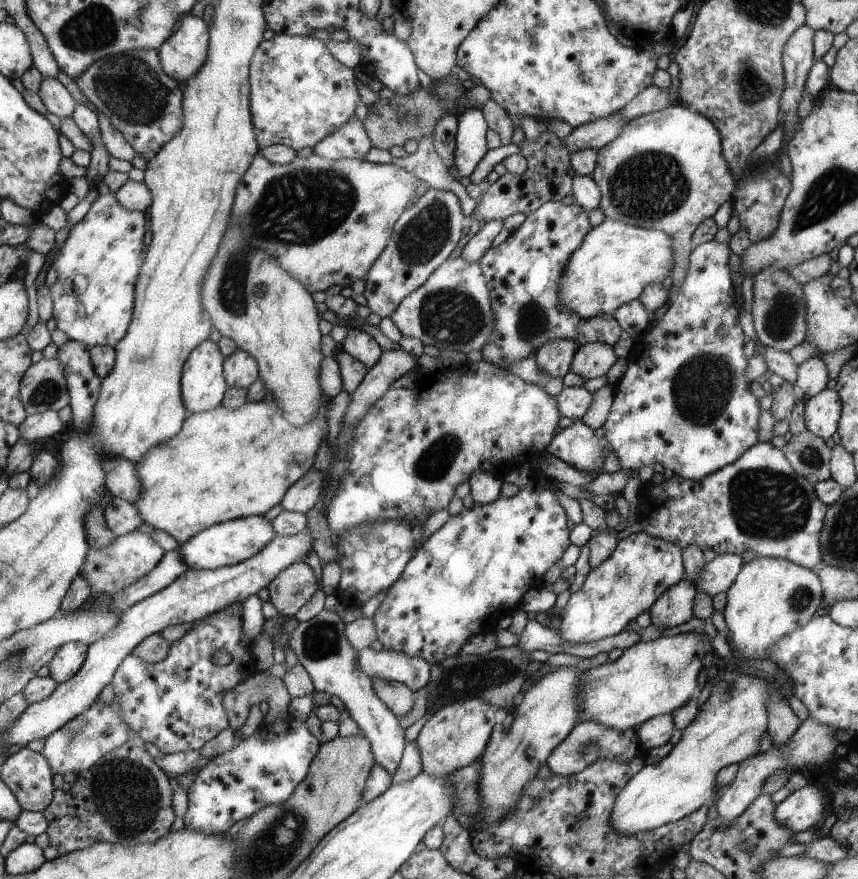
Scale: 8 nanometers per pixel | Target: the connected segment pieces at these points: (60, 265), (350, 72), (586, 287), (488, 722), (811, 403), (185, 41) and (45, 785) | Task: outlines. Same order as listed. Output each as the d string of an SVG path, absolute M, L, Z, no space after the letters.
M118 194L99 195L88 214L76 224L70 240L62 249L47 273L46 286L55 298L55 318L58 327L74 341L93 347L108 345L117 347L130 332L136 308L136 285L143 262L144 224L146 213L130 210L120 202Z
M276 33L269 40L261 42L260 46L255 50L254 56L251 58L251 114L254 122L255 134L258 136L258 143L260 149L266 149L270 145L286 145L293 148L295 151L300 148L313 148L313 146L320 142L323 138L326 138L329 134L336 132L341 126L344 126L354 116L354 110L356 110L356 100L360 100L360 94L358 94L358 86L356 86L356 76L354 76L354 69L347 67L344 63L341 63L339 59L331 53L331 49L327 46L327 43L322 40L313 37L313 35L289 35L284 33Z
M606 217L601 225L591 228L580 248L572 253L559 294L563 295L564 306L576 316L614 314L619 306L640 298L648 285L662 282L674 266L674 242L667 232L633 227Z
M469 698L456 700L434 711L415 738L423 772L436 777L448 777L455 770L463 769L480 758L497 724L497 710L481 698Z
M835 388L807 397L804 408L807 429L816 436L826 440L839 430L842 402Z
M185 14L158 51L163 69L172 78L186 83L207 60L209 48L210 27L202 17Z
M29 746L15 749L4 768L2 779L15 790L16 796L23 803L24 810L45 811L55 801L57 791L55 770L44 753L36 752Z

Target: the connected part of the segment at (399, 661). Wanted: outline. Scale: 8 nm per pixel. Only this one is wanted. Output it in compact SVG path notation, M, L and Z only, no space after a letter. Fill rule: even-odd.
M370 647L356 651L359 665L370 677L380 677L390 682L405 684L414 692L427 686L431 679L431 664L426 659L382 649L375 652Z

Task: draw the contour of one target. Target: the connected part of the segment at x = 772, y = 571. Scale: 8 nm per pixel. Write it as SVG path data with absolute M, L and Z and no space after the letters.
M760 557L742 565L736 580L726 592L727 603L723 610L727 626L725 633L730 634L728 638L731 647L736 648L745 658L766 659L766 650L774 646L784 634L792 634L792 630L804 627L814 617L816 610L821 608L823 587L820 586L821 580L812 569L781 558Z

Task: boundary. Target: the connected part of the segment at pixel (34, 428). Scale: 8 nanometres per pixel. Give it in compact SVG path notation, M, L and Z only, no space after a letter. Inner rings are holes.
M57 410L46 411L28 417L21 428L22 439L38 443L44 438L54 438L64 430L64 426L69 426L62 420L60 412Z

